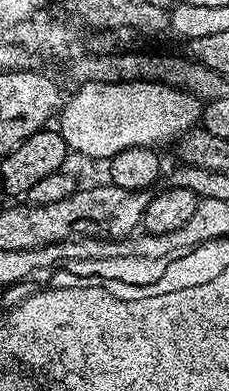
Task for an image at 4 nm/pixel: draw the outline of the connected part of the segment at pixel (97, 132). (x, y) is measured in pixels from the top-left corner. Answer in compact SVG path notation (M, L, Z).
M84 82L74 94L65 98L60 110L60 132L67 150L83 153L86 157L110 158L124 147L137 145L161 146L161 141L175 138L195 128L201 118L203 102L184 90L159 82Z

